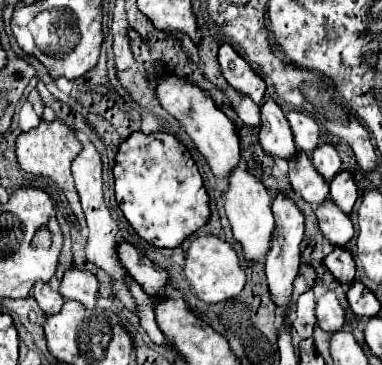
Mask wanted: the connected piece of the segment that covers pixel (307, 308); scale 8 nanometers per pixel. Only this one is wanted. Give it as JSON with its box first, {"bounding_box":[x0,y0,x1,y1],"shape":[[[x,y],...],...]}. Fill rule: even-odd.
{"bounding_box":[292,289,316,339],"shape":[[[310,289],[306,293],[302,293],[296,301],[296,313],[294,313],[292,327],[294,327],[294,331],[300,339],[312,337],[312,329],[314,329],[314,323],[316,323],[314,305],[316,305],[316,299],[314,299],[314,293]]]}

